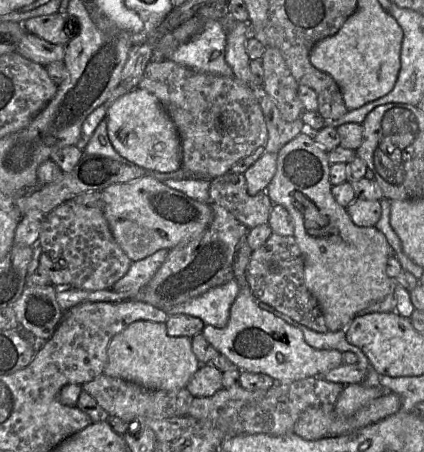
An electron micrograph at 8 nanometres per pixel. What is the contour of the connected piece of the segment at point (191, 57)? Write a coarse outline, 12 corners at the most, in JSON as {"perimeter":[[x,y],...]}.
{"perimeter":[[207,19],[200,34],[168,60],[194,71],[232,77],[227,31]]}

